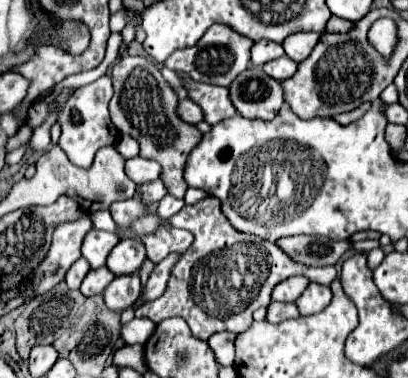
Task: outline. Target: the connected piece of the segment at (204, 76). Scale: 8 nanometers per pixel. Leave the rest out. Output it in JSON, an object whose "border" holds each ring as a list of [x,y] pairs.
{"border":[[[213,24],[205,32],[205,38],[201,38],[191,48],[175,50],[163,64],[167,68],[171,68],[171,70],[181,70],[181,72],[189,74],[197,82],[217,84],[217,86],[229,86],[229,82],[247,68],[247,54],[249,54],[249,50],[251,50],[253,44],[255,42],[251,38],[241,36],[233,28],[229,28],[225,24]]]}

